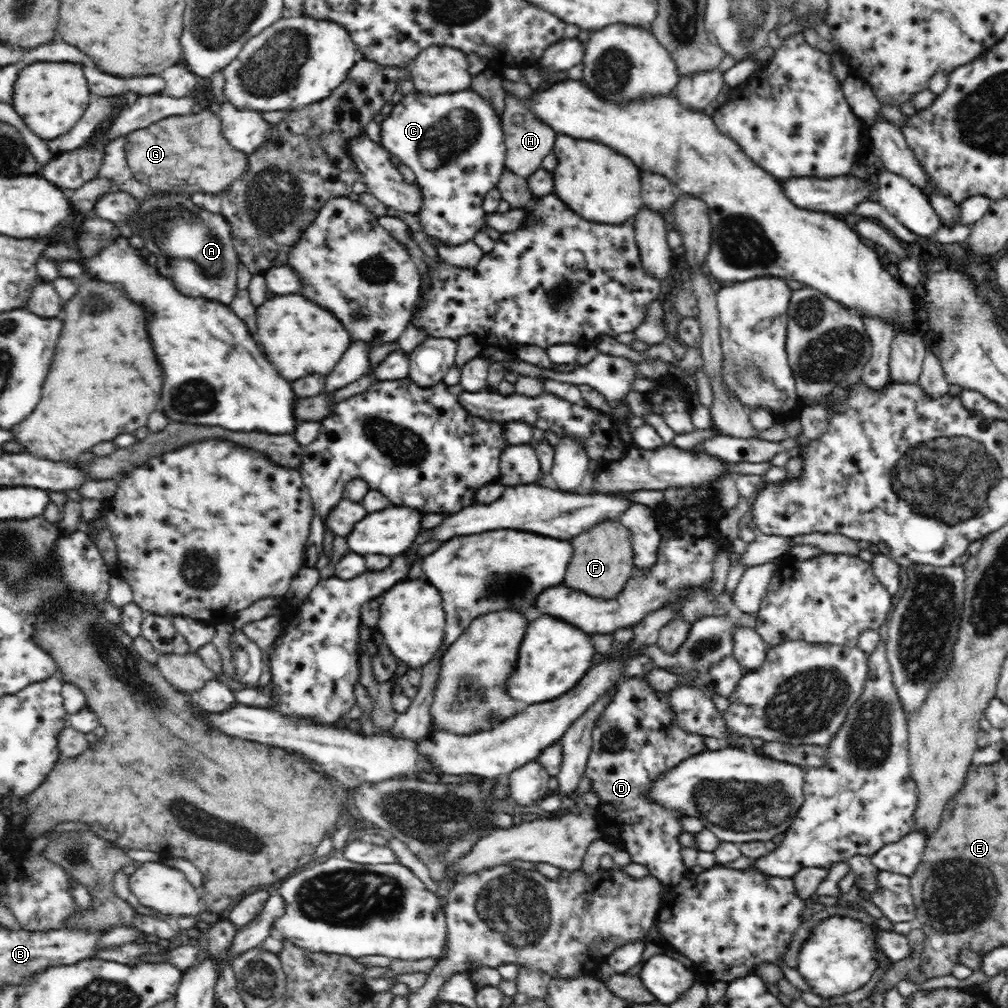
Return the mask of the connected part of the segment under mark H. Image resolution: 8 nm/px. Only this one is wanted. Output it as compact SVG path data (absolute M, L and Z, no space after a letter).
M510 92L506 94L506 108L502 110L500 119L506 145L505 168L527 180L542 166L544 158L553 151L556 132L550 126L546 126L540 118L532 118L532 112L524 110L520 102L512 102Z

